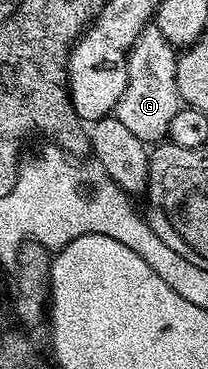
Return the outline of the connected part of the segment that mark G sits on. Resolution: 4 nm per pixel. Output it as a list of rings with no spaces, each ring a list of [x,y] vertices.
[[[154,24],[148,25],[141,32],[141,36],[131,46],[131,51],[127,54],[127,87],[121,100],[115,106],[113,114],[114,117],[121,120],[121,124],[125,124],[125,128],[129,128],[129,132],[133,132],[133,136],[137,136],[137,140],[148,144],[162,143],[167,138],[169,124],[173,121],[173,116],[177,116],[177,112],[181,109],[177,92],[176,57],[176,47],[171,46],[169,40],[165,40],[165,36]]]

